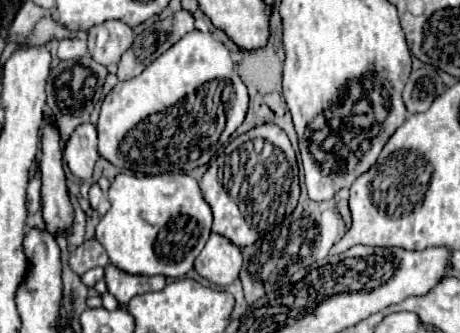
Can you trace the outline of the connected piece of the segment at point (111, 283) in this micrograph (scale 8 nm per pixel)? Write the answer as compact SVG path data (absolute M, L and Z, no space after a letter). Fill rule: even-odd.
M107 264L105 282L107 282L109 294L113 294L117 302L125 306L133 296L161 290L165 286L165 276L133 276L115 268L113 264Z

